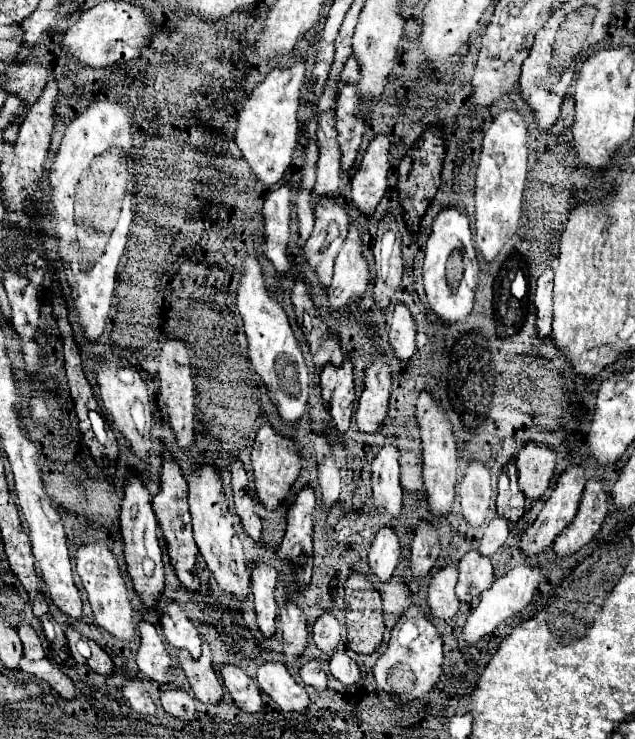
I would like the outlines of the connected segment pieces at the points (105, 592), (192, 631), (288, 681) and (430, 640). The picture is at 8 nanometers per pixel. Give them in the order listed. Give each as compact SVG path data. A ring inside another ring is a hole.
M98 540L94 544L88 546L80 546L78 554L76 554L76 570L78 576L82 580L82 586L86 590L90 608L94 612L94 620L96 624L106 630L108 634L112 634L118 640L130 642L136 636L136 626L132 622L132 606L130 606L130 598L128 598L128 590L124 584L124 578L120 576L120 568L116 564L116 556L108 550L104 540Z
M170 604L160 618L166 642L176 650L188 650L192 658L200 656L200 636L196 626L184 616L184 610L178 604Z
M268 662L258 668L258 686L268 694L280 710L304 714L310 706L310 696L304 686L296 684L288 668L280 662Z
M410 606L410 610L396 620L388 648L378 658L372 672L378 694L396 696L402 704L410 704L412 700L426 698L430 694L442 674L442 638L436 626L424 616L420 606Z

